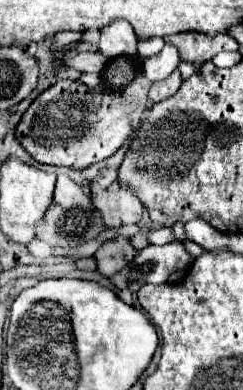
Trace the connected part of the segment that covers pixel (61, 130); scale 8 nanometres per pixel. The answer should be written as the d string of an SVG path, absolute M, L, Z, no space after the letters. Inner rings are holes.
M58 80L30 104L16 128L16 136L36 162L80 170L112 156L132 136L132 112L136 108L138 104L126 102L120 90L108 90L106 86L90 90L86 84L78 80Z

